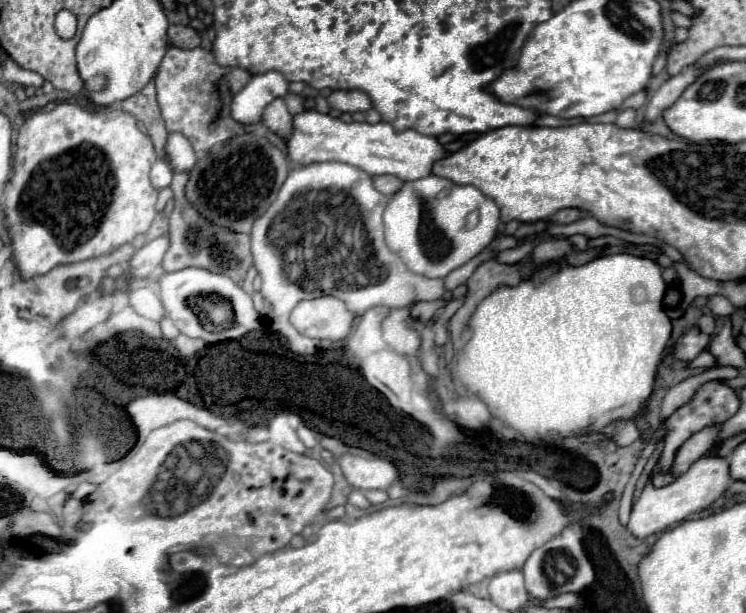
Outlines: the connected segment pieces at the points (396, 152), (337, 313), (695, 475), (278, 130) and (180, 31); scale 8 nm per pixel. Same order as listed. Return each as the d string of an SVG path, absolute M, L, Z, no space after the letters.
M304 110L292 120L292 134L284 138L288 158L296 164L312 162L346 162L352 164L370 176L374 174L392 174L400 180L424 178L432 172L432 162L446 156L442 146L432 136L424 136L416 130L406 130L396 134L388 122L368 124L368 122L342 122L328 114L316 110Z
M334 296L300 302L290 314L290 324L308 338L344 340L350 334L354 314Z
M708 454L708 456L700 458L698 462L694 462L686 474L682 474L680 478L676 478L672 484L668 484L664 488L654 488L652 482L648 482L644 486L640 498L632 506L628 530L636 538L648 538L652 534L658 534L658 532L666 530L668 526L686 520L690 514L696 514L696 512L702 512L704 508L708 508L712 502L716 502L726 492L728 486L730 486L728 460Z
M276 98L272 104L266 106L266 112L262 114L262 122L264 122L264 126L266 126L268 130L272 130L276 136L278 136L278 134L286 134L286 132L288 132L288 130L286 130L286 114L290 114L290 112L288 112L288 108L286 108L284 98Z
M172 24L170 30L168 30L168 38L170 38L170 44L176 46L176 48L198 48L200 46L200 36L196 34L196 30L188 28L188 26L176 26Z

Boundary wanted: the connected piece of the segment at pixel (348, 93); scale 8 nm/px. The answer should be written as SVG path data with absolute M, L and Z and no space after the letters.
M334 90L328 96L328 104L332 108L338 108L340 112L366 112L372 108L372 102L368 94L360 90Z

